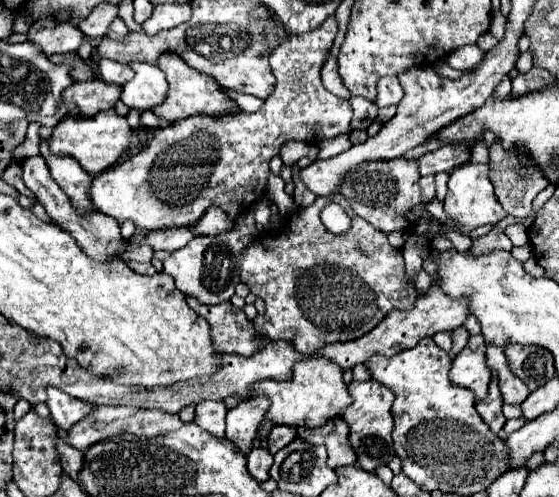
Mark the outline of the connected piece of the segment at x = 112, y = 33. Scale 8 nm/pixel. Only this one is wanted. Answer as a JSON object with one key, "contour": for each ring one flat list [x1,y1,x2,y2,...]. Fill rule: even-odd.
{"contour":[[118,17,118,19,114,19,114,23,110,25,110,31,106,33,106,37,110,37,110,39,122,39,122,37,126,37,130,31,128,31,128,27,126,27,126,23]]}

